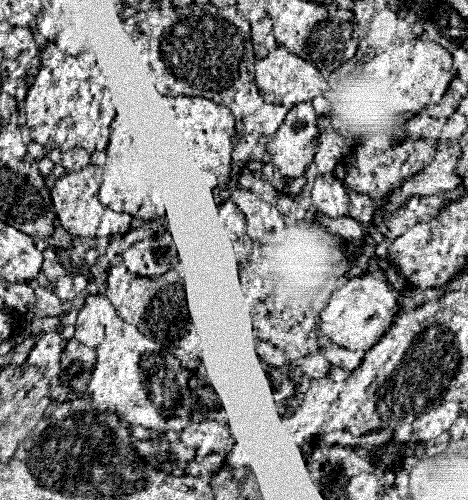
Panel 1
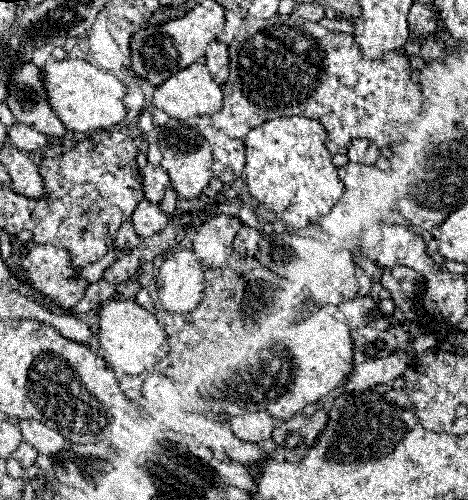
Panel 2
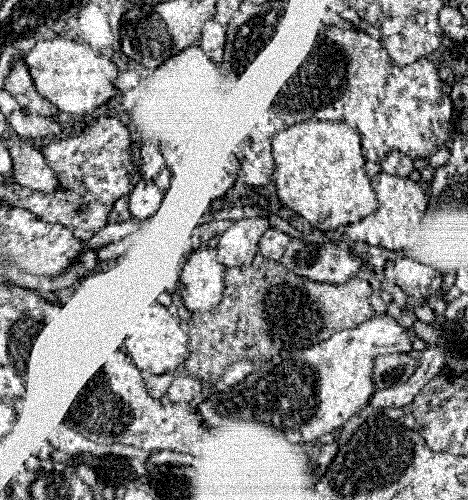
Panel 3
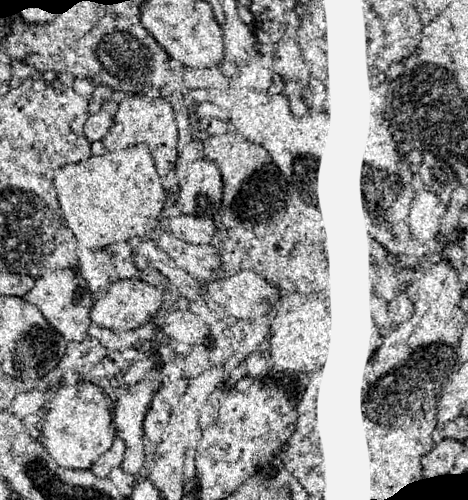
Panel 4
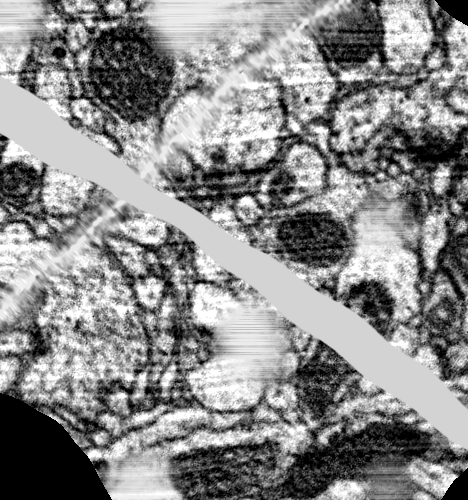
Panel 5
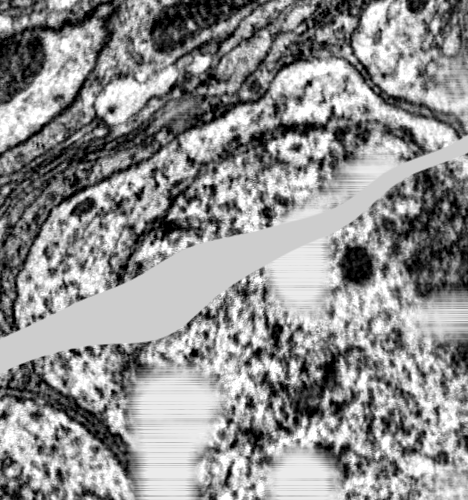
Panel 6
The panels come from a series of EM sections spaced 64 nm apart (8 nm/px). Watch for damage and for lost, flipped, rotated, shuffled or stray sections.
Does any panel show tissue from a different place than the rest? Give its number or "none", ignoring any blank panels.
6

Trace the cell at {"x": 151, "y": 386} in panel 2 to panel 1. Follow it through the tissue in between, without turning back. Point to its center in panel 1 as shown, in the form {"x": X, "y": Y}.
{"x": 314, "y": 366}

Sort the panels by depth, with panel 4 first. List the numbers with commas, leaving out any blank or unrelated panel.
4, 1, 3, 2, 5

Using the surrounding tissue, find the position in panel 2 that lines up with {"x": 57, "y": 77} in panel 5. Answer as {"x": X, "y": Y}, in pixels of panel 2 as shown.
{"x": 220, "y": 15}

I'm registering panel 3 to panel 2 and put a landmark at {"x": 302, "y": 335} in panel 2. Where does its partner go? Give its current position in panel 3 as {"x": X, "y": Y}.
{"x": 314, "y": 359}

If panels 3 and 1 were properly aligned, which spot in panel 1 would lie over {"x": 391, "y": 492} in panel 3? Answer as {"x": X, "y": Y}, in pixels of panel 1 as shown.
{"x": 51, "y": 497}

